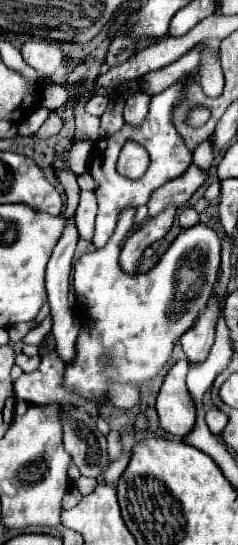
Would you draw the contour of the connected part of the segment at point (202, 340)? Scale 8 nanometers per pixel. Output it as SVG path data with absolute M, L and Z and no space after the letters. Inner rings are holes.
M214 292L208 302L208 310L204 310L204 314L200 314L196 326L192 326L192 330L186 330L182 334L180 342L182 342L184 354L190 364L204 362L204 358L208 358L208 350L212 348L214 334L216 334L216 318L220 316L220 312L222 312L220 298Z

